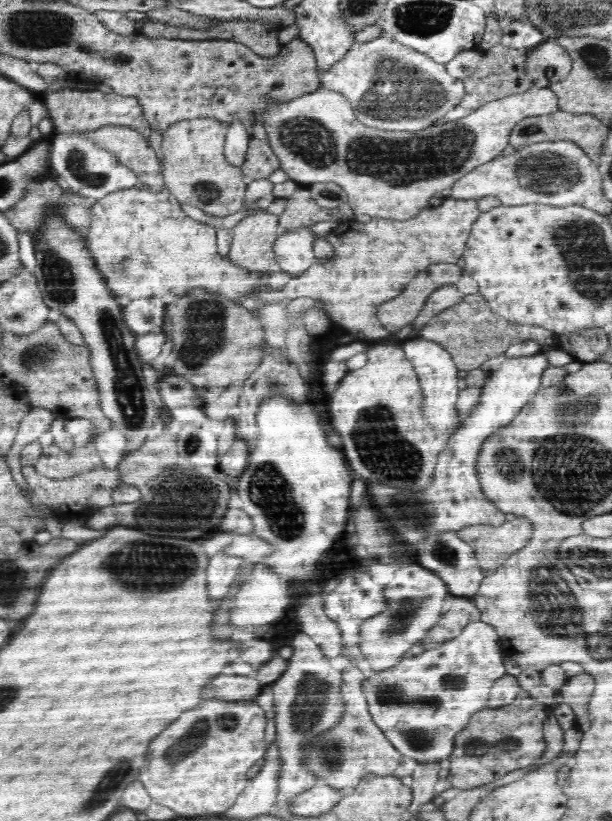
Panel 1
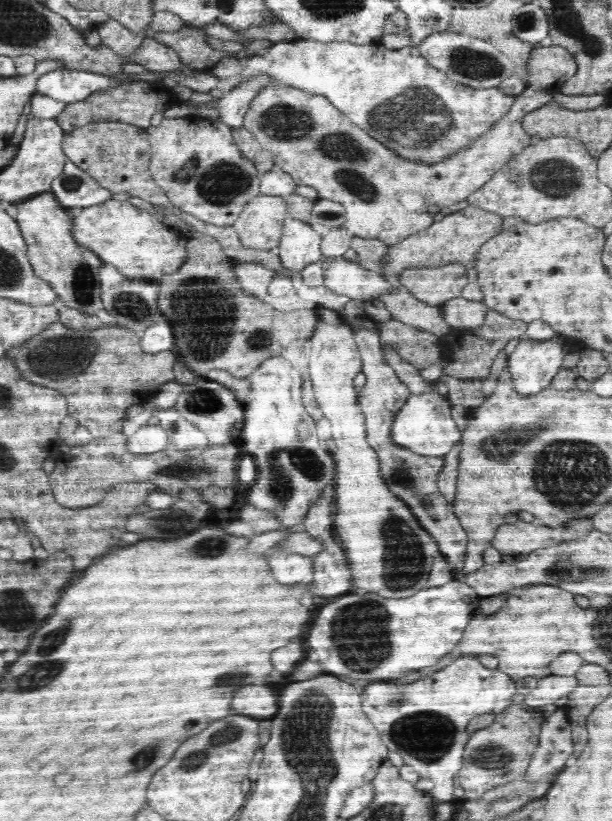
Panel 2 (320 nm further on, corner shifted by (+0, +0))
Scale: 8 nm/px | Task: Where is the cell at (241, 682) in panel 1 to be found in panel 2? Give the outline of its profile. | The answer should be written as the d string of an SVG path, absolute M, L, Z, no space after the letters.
M244 686L234 692L232 710L252 718L270 718L278 712L276 692L268 686Z

